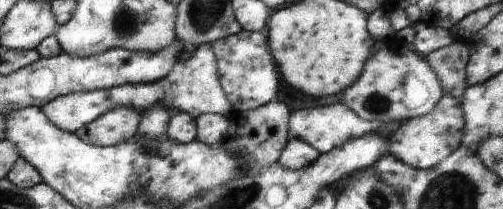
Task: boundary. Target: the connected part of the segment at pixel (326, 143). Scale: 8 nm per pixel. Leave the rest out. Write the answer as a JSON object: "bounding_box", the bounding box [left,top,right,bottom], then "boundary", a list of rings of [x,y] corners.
{"bounding_box":[289,103,400,154],"boundary":[[[344,103],[295,110],[289,121],[290,134],[293,134],[295,139],[314,147],[320,154],[329,153],[335,148],[367,134],[378,134],[381,135],[382,139],[387,140],[386,137],[392,135],[394,127],[400,127],[400,122],[395,126],[386,126],[380,121],[365,121],[364,118],[357,117]]]}

